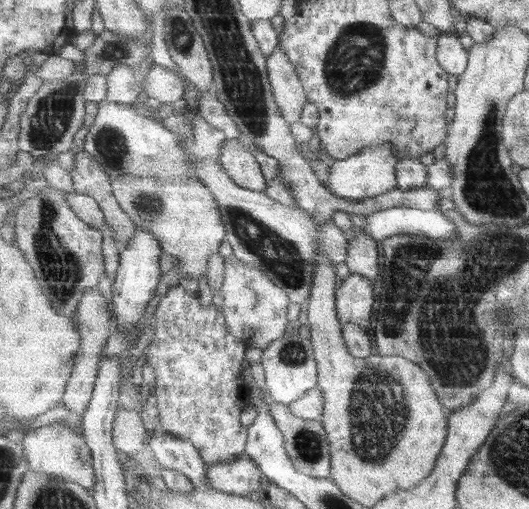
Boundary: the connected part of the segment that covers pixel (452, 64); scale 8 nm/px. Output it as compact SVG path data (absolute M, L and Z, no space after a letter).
M440 34L437 41L440 65L457 78L464 75L469 63L469 50L462 46L460 37L456 34Z

